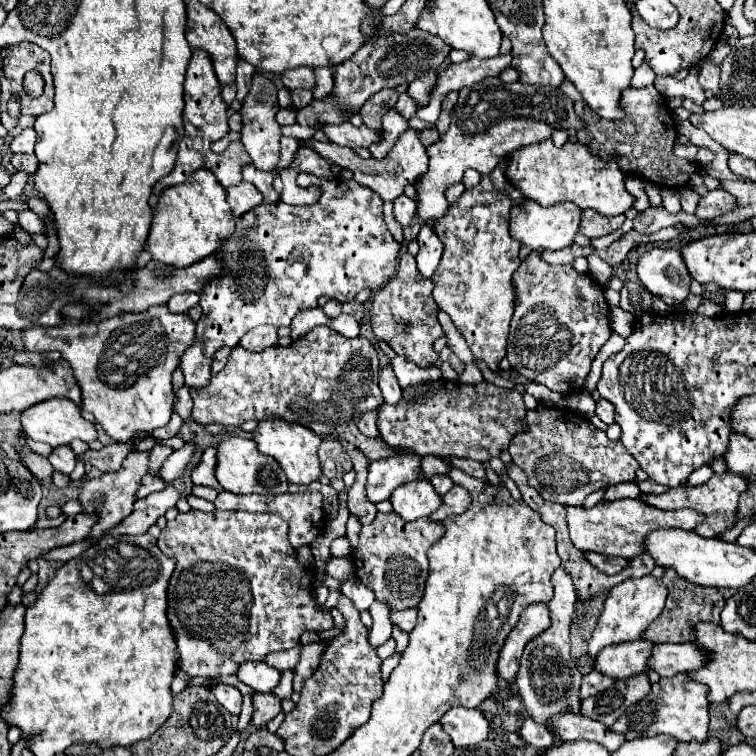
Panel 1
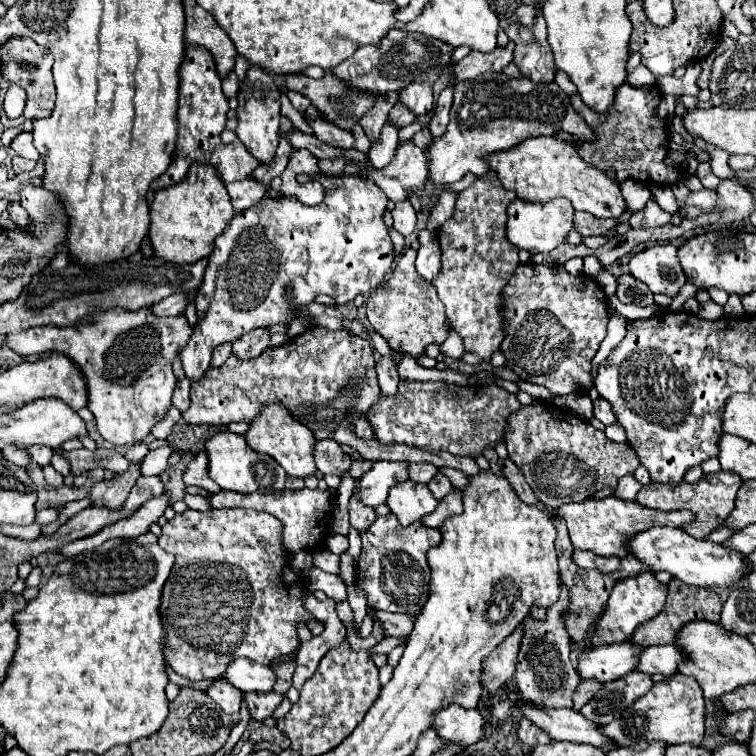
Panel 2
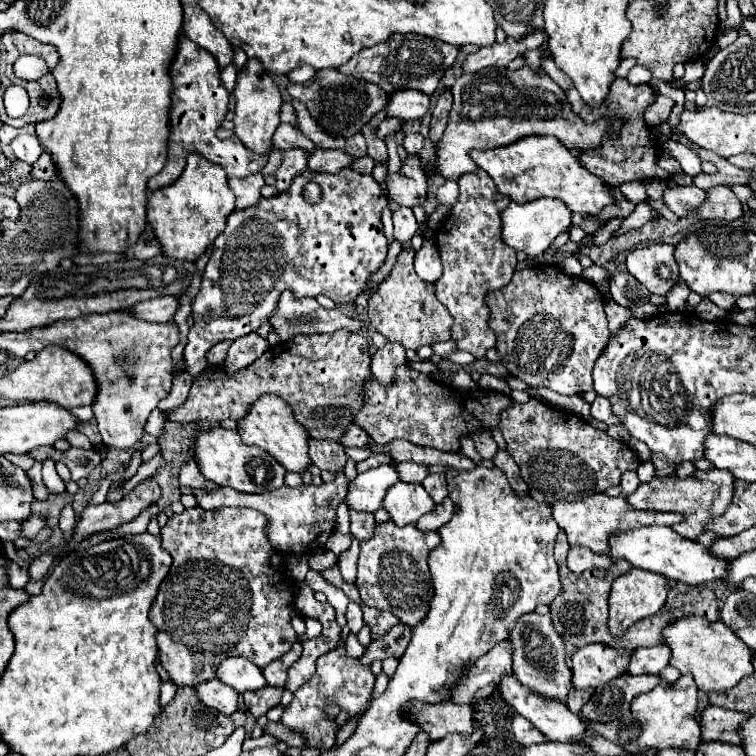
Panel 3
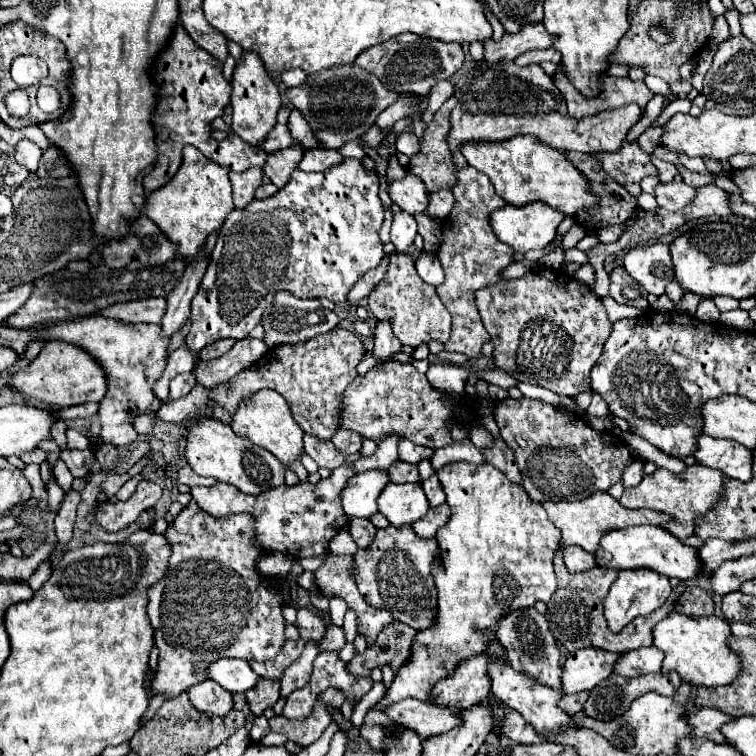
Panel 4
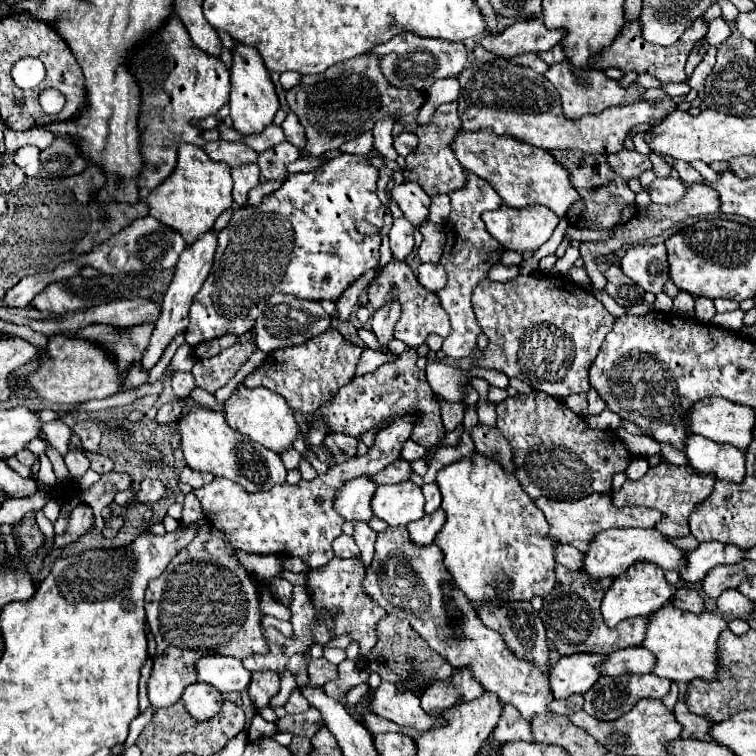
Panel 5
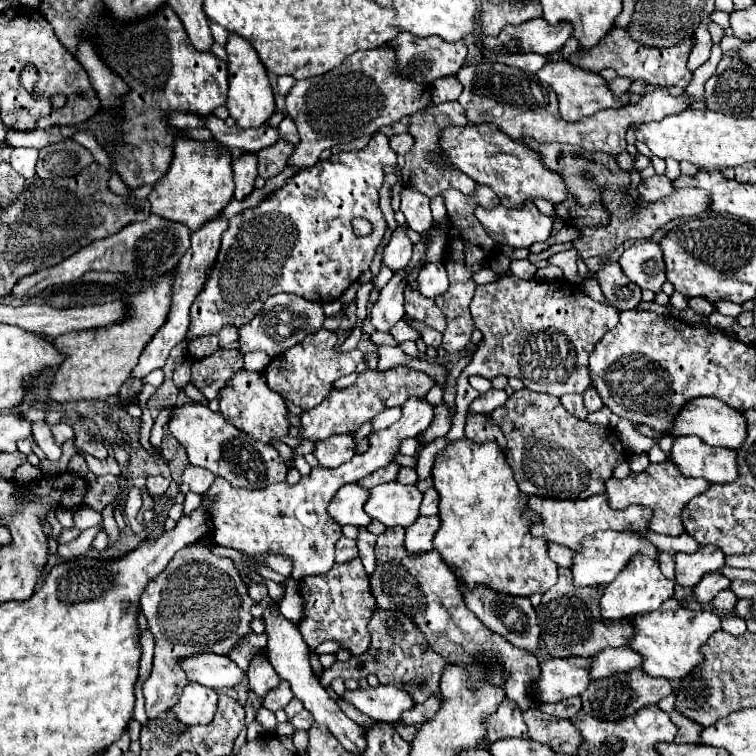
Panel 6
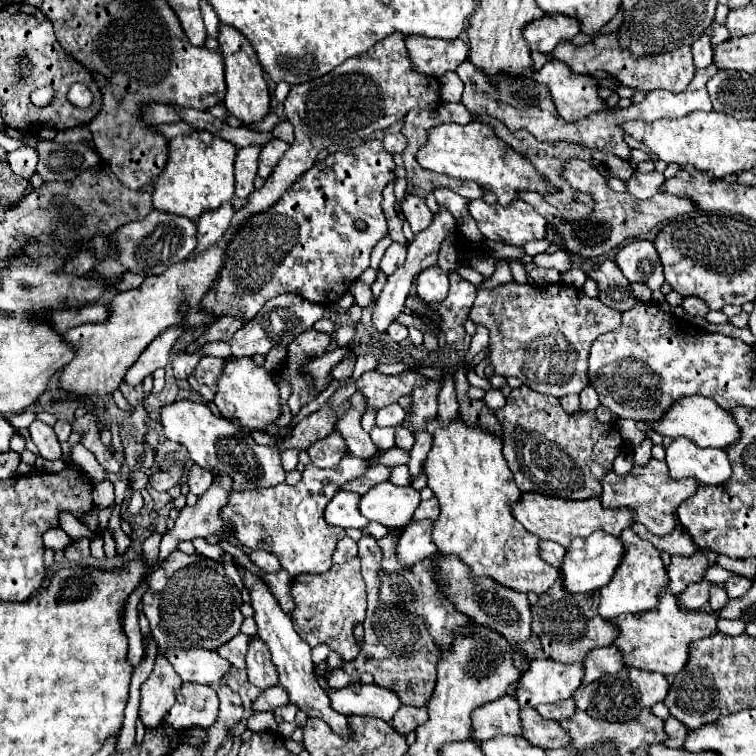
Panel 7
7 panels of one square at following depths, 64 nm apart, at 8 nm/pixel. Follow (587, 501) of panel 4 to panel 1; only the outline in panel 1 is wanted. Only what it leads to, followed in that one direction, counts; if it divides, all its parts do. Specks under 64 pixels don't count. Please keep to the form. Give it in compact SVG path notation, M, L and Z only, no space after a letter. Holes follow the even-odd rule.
M624 498L614 502L598 502L594 508L578 508L568 506L566 508L566 520L570 528L570 540L576 548L584 552L600 552L606 556L622 556L622 558L634 558L638 554L644 554L644 540L648 532L660 530L660 528L682 528L682 530L694 530L706 516L696 510L660 510L652 508L650 504L644 504L640 498Z

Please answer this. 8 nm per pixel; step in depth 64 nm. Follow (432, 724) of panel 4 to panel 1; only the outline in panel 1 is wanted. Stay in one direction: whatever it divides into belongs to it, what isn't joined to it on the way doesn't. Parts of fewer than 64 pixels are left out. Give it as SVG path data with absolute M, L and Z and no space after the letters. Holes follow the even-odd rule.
M450 708L442 718L440 724L444 726L444 732L452 738L454 746L476 746L482 740L488 740L490 736L490 724L484 718L484 714L468 708Z

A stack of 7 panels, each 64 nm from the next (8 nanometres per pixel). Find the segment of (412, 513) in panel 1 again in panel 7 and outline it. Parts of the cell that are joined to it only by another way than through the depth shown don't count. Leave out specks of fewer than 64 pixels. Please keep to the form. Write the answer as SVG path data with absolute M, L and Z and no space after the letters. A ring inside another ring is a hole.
M380 482L372 486L360 500L360 512L386 528L404 528L420 504L420 492L412 486L396 486Z

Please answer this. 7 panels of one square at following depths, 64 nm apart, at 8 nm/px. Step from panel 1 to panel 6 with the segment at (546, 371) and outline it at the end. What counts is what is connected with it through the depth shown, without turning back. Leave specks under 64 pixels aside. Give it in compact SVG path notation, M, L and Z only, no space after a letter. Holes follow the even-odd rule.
M506 276L492 284L478 286L470 302L470 312L476 328L484 334L484 340L457 379L457 413L451 429L428 444L419 455L416 485L430 475L438 451L465 435L469 405L480 396L471 393L468 376L516 376L526 388L558 398L574 392L582 394L590 386L588 358L602 336L618 324L620 316L616 308L594 302L582 286L576 286L568 280L520 280L516 276Z

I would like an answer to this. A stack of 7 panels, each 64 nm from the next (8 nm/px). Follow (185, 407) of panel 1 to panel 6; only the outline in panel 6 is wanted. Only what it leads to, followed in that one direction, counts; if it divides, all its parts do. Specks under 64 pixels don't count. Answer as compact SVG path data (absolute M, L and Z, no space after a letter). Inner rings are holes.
M180 364L174 370L174 384L178 390L184 390L184 386L190 382L190 364Z

